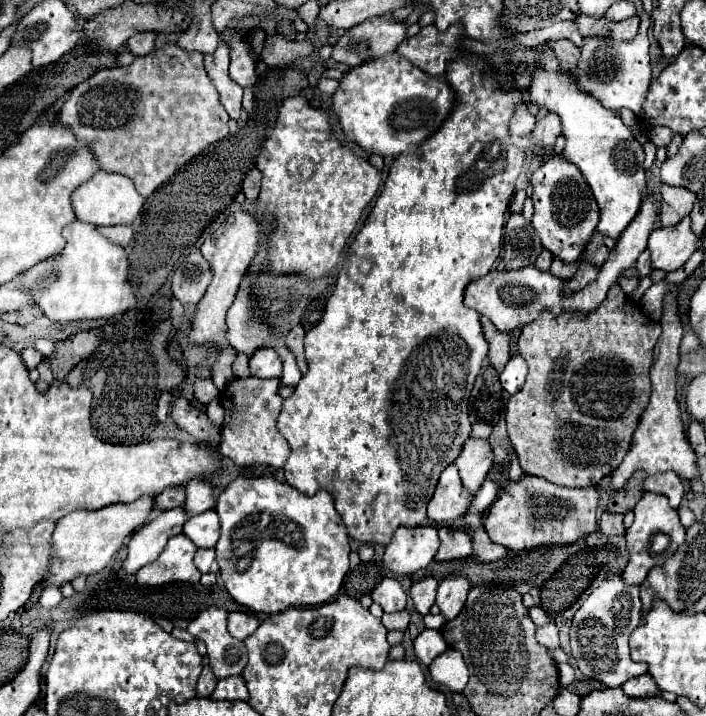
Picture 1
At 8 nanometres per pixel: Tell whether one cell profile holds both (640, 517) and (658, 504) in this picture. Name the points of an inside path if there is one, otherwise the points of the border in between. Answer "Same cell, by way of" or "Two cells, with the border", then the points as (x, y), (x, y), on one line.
Same cell, by way of (646, 505)

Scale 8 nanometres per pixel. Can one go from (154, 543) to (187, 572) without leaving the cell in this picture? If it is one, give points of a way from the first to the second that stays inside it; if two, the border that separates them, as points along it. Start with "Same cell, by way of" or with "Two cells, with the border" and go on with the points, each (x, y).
Two cells, with the border (135, 575), (142, 566), (146, 566), (146, 564), (152, 563), (158, 558), (172, 536), (183, 533)

